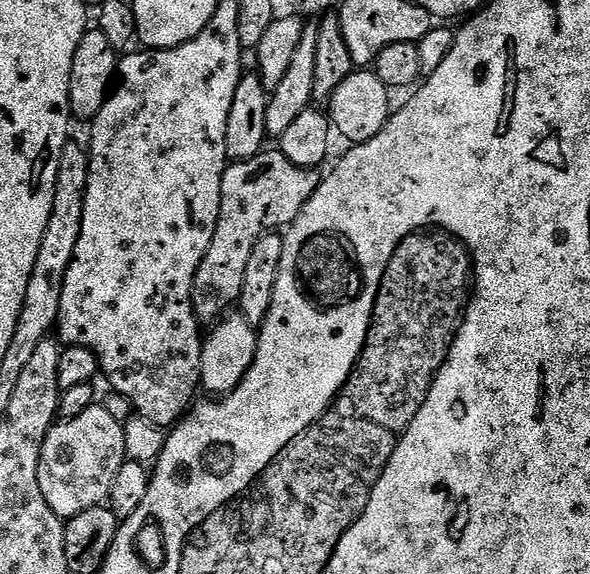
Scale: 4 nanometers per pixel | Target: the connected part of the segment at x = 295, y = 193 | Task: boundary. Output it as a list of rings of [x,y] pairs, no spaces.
[[[275,148],[264,149],[262,154],[253,156],[249,160],[231,162],[228,165],[221,180],[221,212],[217,220],[217,228],[213,232],[209,252],[205,252],[205,260],[201,260],[201,268],[197,268],[197,276],[193,280],[191,303],[195,309],[197,321],[201,324],[214,324],[238,303],[241,296],[241,284],[245,280],[245,267],[247,267],[249,255],[253,252],[253,244],[257,244],[257,240],[261,240],[261,236],[282,231],[290,226],[293,220],[297,220],[297,216],[301,212],[301,208],[305,208],[309,196],[313,196],[313,192],[317,192],[321,181],[319,173],[318,169],[293,164],[293,160],[289,160]]]

